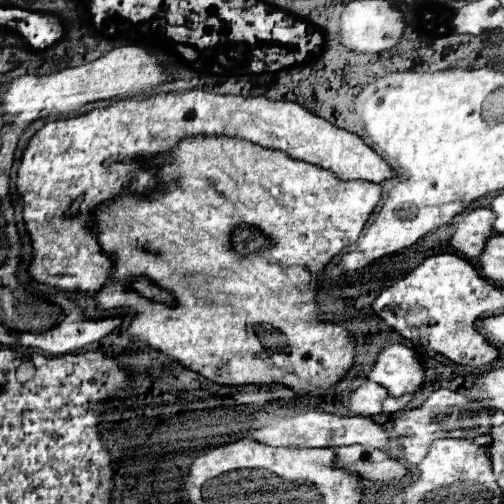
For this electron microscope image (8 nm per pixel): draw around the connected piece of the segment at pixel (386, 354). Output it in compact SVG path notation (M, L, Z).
M388 344L382 348L368 380L388 388L390 396L416 394L426 382L426 370L414 350L402 344Z

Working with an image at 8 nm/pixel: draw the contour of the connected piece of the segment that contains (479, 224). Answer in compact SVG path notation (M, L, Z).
M476 208L466 212L454 232L454 238L450 240L452 248L468 260L480 256L488 236L496 234L496 230L492 230L492 220L496 220L496 216L492 216L490 208Z

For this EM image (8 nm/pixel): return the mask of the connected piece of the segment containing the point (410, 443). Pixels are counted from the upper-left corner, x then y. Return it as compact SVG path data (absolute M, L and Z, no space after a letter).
M436 390L428 396L422 408L404 410L392 420L392 432L398 436L398 442L404 450L404 462L418 464L432 444L438 438L474 438L482 434L490 434L492 430L492 414L484 406L480 398L466 398L452 390Z

